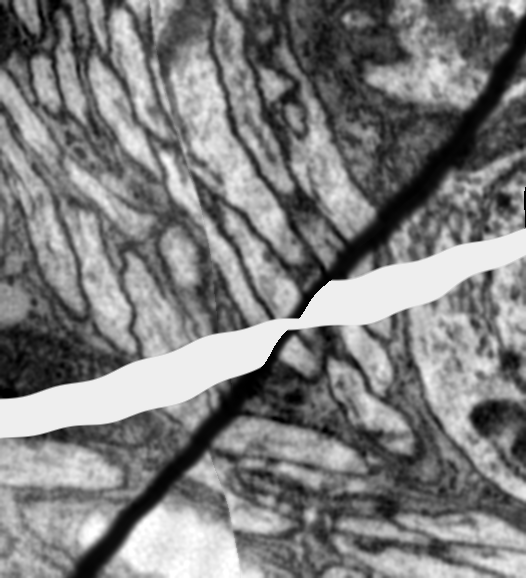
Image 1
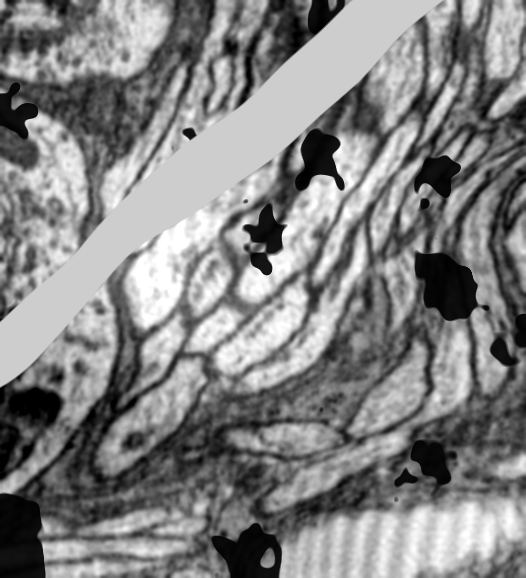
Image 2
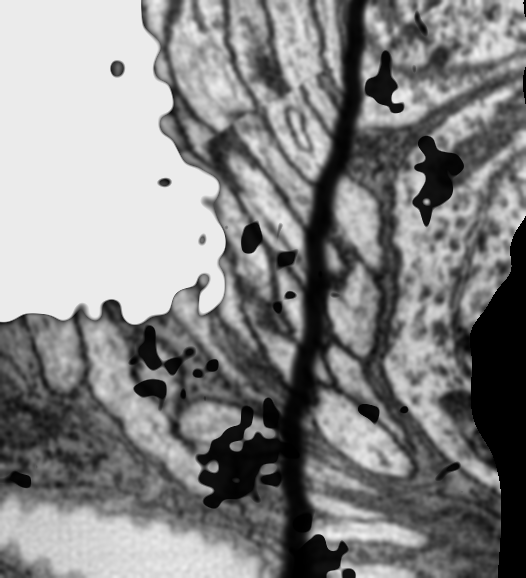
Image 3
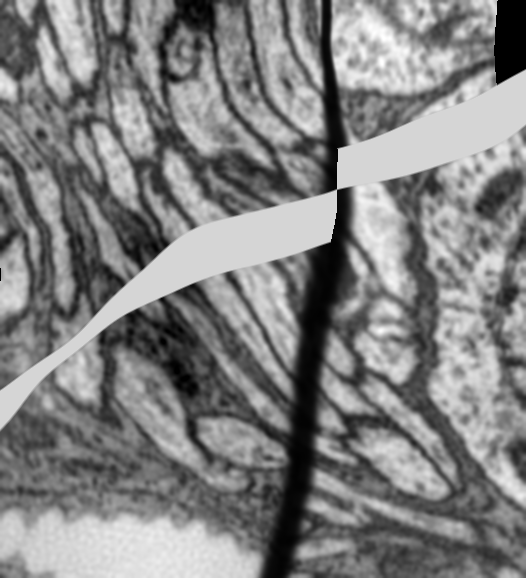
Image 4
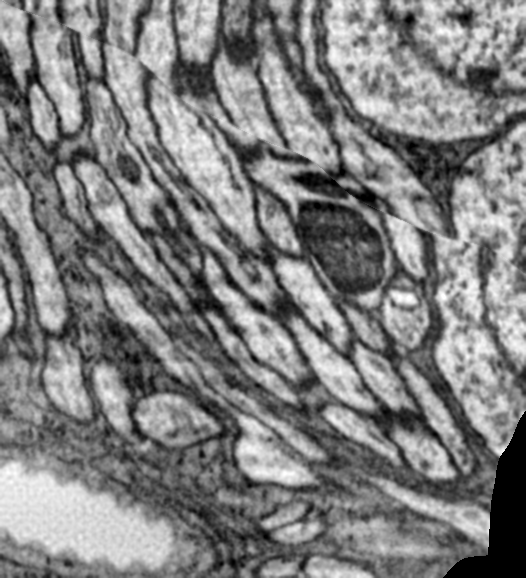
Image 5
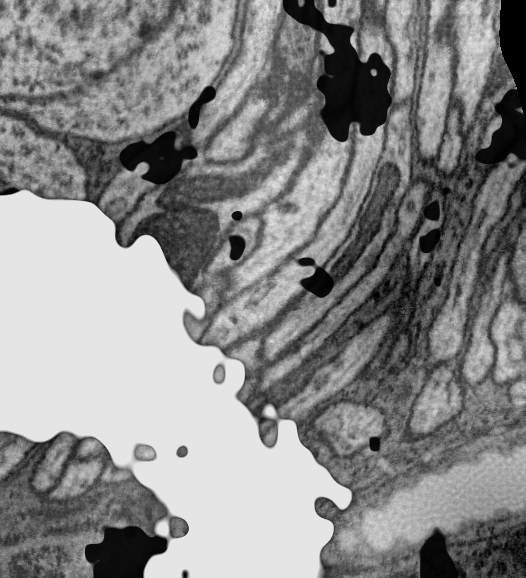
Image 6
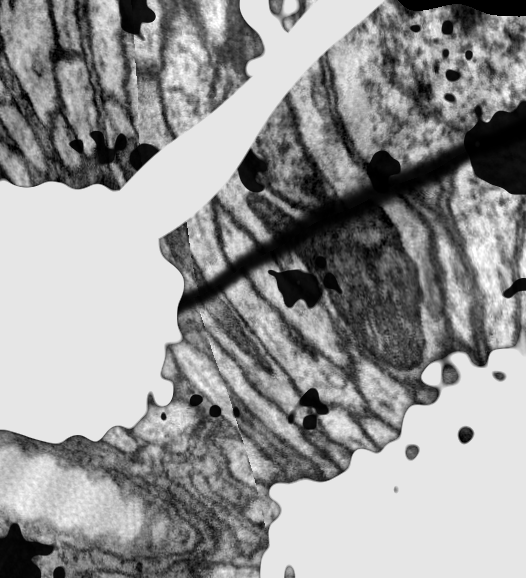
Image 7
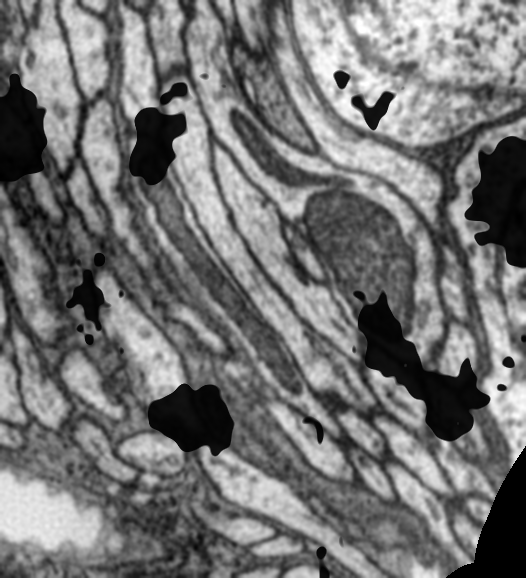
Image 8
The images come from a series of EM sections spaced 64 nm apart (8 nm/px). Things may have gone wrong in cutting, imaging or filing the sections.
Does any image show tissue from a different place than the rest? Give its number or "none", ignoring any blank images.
none

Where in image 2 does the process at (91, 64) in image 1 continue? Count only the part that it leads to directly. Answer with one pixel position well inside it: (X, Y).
(385, 213)

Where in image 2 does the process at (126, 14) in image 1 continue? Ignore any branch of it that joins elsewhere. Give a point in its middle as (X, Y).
(392, 157)

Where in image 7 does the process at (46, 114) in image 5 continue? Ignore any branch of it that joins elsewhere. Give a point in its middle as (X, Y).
(68, 153)

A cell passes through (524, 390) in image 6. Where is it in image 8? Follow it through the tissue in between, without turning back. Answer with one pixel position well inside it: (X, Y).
(5, 436)

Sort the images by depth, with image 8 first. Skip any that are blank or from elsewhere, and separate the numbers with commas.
8, 7, 6, 5, 4, 3, 2, 1

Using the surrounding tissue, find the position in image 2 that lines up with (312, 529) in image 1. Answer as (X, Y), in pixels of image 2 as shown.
(212, 528)

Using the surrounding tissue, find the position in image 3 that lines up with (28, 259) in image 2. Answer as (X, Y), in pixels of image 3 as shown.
(440, 294)

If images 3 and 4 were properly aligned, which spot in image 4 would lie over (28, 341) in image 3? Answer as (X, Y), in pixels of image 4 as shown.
(42, 331)

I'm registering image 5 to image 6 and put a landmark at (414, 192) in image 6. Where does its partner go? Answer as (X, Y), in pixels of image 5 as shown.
(97, 182)

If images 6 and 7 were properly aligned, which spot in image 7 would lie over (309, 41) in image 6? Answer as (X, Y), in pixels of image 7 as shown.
(221, 73)

